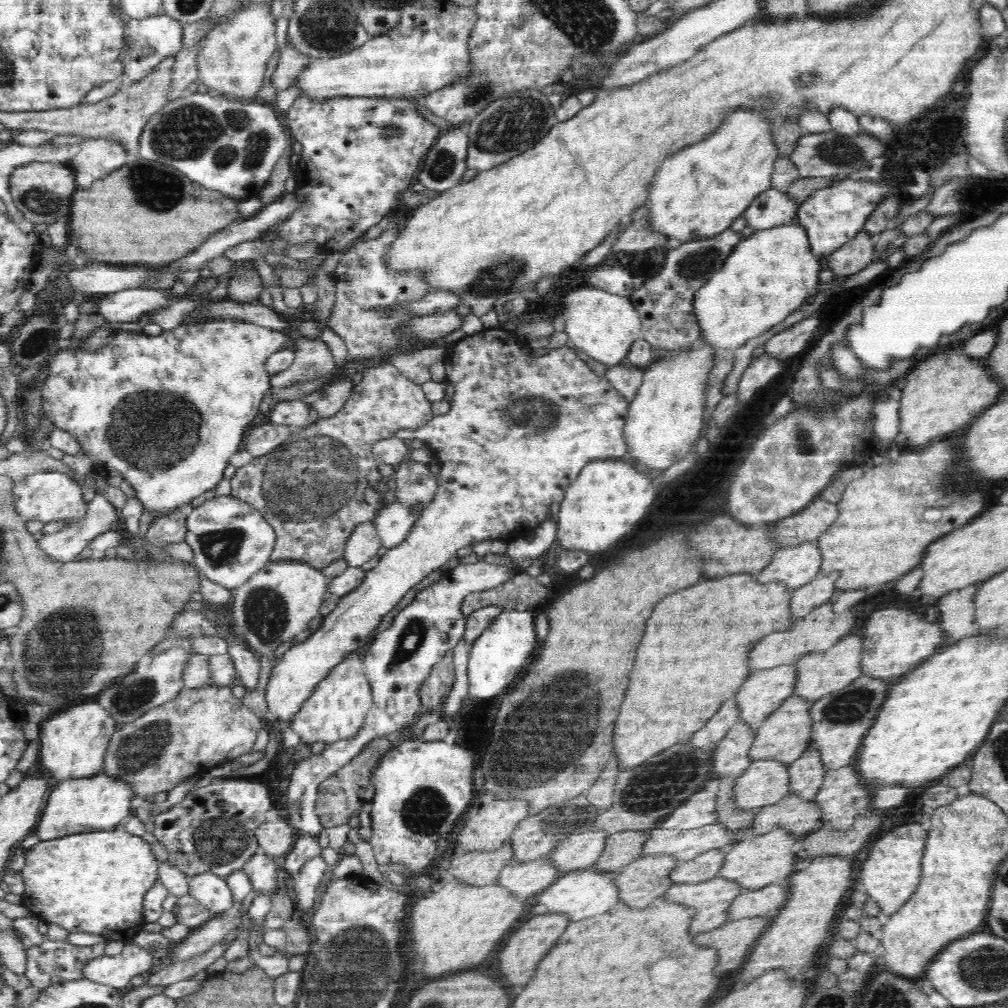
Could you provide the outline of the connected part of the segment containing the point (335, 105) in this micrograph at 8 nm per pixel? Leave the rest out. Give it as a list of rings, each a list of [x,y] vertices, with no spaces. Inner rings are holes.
[[[299,96],[292,106],[287,110],[288,126],[294,142],[302,144],[301,158],[296,166],[296,174],[294,179],[297,182],[295,192],[303,198],[301,205],[294,210],[294,212],[281,224],[274,228],[277,236],[281,236],[287,244],[306,244],[306,242],[316,242],[320,252],[337,252],[344,250],[344,247],[355,238],[358,238],[362,233],[366,232],[368,228],[382,222],[382,217],[393,212],[399,202],[399,196],[403,191],[406,191],[410,184],[416,181],[416,176],[420,172],[420,166],[423,162],[428,150],[433,146],[434,142],[438,140],[438,136],[442,130],[434,123],[426,120],[420,112],[416,109],[418,99],[408,99],[406,97],[364,97],[364,96],[334,96],[328,98],[324,102],[313,102],[308,96]],[[393,126],[395,131],[386,134],[386,128]]]

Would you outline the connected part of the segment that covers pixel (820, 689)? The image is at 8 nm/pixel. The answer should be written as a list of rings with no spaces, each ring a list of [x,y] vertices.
[[[848,634],[843,636],[828,650],[820,650],[820,652],[804,655],[795,663],[797,675],[793,694],[813,703],[815,700],[820,700],[820,698],[831,692],[844,688],[846,684],[850,684],[850,682],[854,682],[856,678],[862,676],[862,672],[858,670],[858,668],[861,668],[862,653],[862,637]]]

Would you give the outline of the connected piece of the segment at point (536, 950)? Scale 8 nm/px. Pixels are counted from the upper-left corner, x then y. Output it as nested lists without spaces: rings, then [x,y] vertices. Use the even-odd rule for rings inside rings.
[[[544,914],[544,916],[534,916],[530,918],[526,924],[522,922],[508,935],[504,942],[504,950],[498,954],[498,968],[500,974],[504,978],[504,982],[508,982],[510,986],[522,986],[526,982],[530,982],[530,978],[534,976],[534,970],[538,966],[538,962],[548,954],[550,948],[554,948],[556,940],[564,934],[568,926],[568,916],[560,916],[560,914]]]

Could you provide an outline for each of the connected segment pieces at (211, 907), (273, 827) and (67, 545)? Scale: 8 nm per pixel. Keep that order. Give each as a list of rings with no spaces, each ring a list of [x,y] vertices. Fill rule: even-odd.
[[[205,872],[192,878],[189,895],[199,906],[214,915],[228,911],[228,908],[234,904],[232,891],[230,891],[225,878],[216,876],[212,872]]]
[[[278,817],[274,822],[262,823],[255,830],[255,837],[259,842],[259,850],[262,854],[275,860],[276,857],[285,857],[290,854],[297,835],[290,822]]]
[[[98,493],[88,503],[88,510],[82,520],[54,534],[45,534],[37,541],[48,556],[60,562],[70,562],[78,558],[80,552],[88,548],[88,542],[92,542],[98,534],[112,530],[110,526],[116,520],[116,508],[106,499],[106,495]]]

